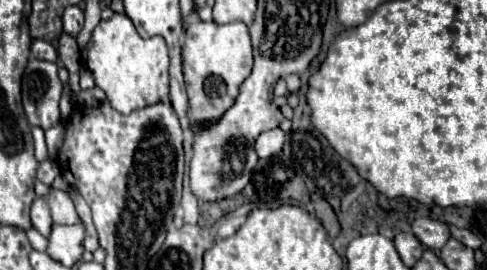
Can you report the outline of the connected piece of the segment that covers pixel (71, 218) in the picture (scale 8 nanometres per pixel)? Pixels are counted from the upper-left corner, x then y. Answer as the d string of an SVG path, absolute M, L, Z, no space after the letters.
M52 189L52 193L48 195L48 205L50 205L52 219L54 219L56 225L76 225L76 223L80 223L80 217L78 217L74 203L72 203L68 193Z

